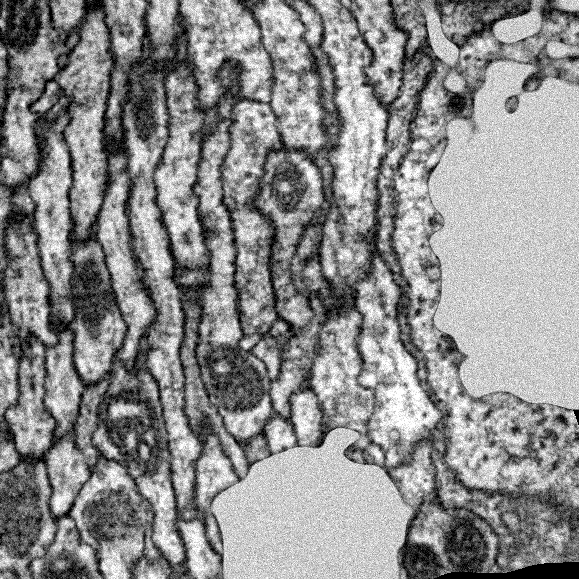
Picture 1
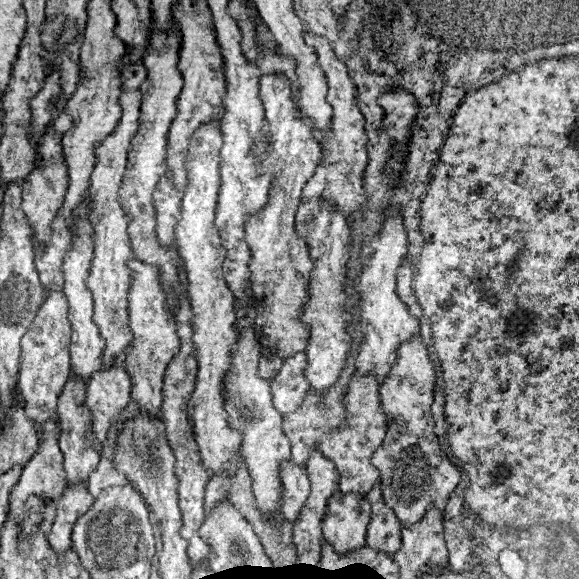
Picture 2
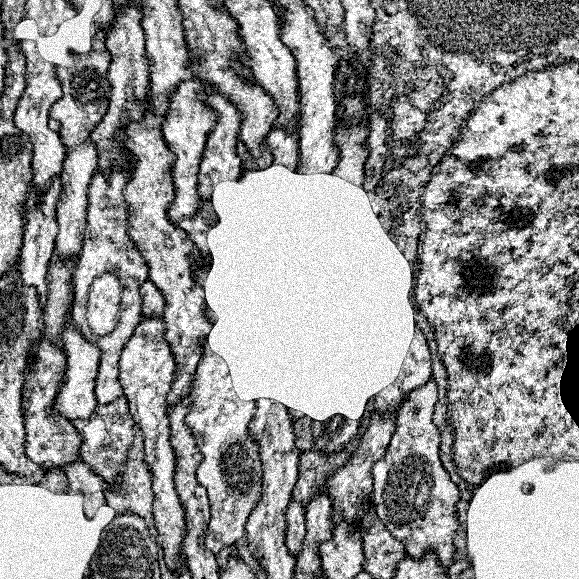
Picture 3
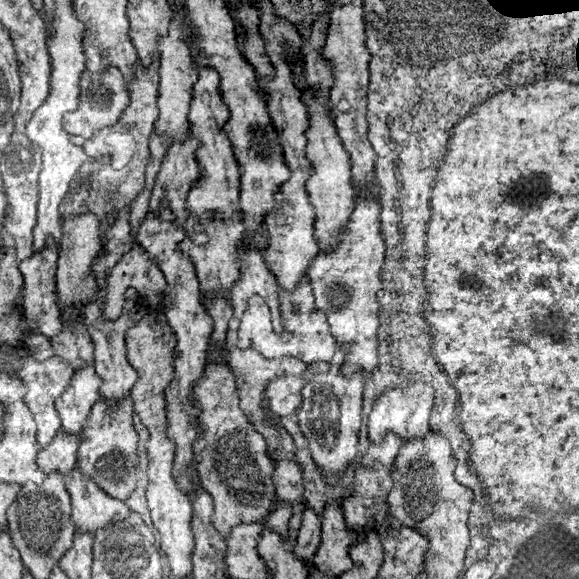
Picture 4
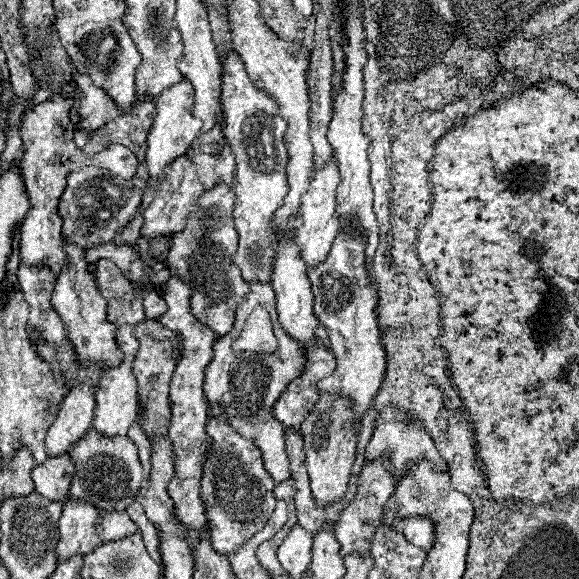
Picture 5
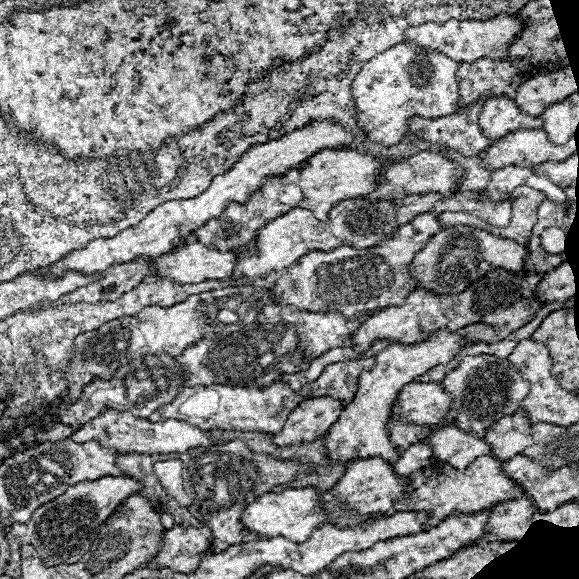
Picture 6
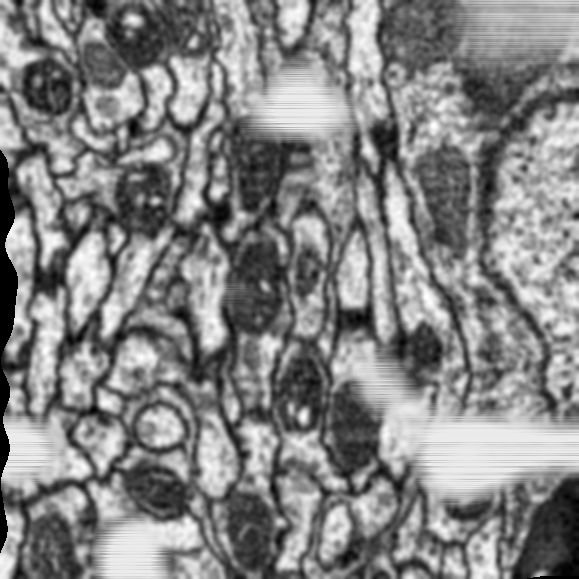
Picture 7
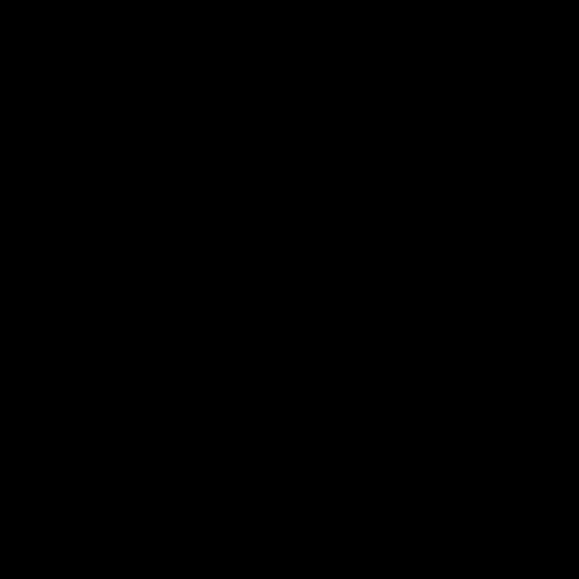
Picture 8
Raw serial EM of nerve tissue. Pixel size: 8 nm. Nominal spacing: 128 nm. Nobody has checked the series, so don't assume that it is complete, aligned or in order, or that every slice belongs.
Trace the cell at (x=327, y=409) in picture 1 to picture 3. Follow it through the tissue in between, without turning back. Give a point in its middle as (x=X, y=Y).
(x=351, y=489)

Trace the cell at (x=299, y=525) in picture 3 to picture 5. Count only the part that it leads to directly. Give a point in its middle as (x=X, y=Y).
(x=294, y=555)

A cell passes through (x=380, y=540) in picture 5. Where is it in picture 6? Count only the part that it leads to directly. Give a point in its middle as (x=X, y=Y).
(x=479, y=78)

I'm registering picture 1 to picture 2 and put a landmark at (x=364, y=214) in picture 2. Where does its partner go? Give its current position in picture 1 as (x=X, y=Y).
(x=340, y=183)

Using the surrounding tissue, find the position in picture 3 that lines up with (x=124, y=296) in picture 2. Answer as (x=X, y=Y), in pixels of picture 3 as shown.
(x=123, y=305)

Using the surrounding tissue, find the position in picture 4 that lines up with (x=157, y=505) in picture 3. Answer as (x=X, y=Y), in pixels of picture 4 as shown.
(x=156, y=487)

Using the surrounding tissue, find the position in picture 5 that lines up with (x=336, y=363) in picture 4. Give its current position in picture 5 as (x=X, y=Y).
(x=337, y=364)

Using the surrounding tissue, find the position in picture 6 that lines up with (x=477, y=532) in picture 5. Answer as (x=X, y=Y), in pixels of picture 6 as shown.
(x=414, y=22)

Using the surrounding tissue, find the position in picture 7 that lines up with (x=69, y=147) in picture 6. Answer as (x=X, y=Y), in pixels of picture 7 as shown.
(x=493, y=132)

